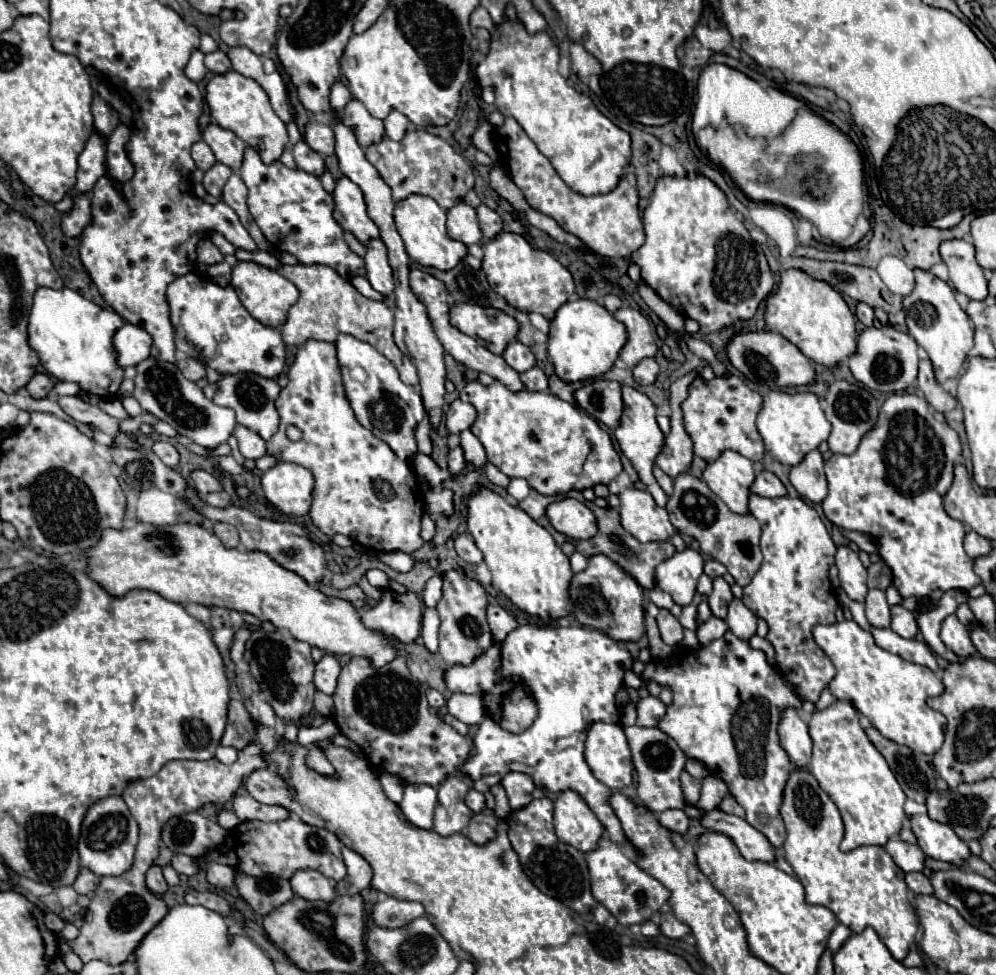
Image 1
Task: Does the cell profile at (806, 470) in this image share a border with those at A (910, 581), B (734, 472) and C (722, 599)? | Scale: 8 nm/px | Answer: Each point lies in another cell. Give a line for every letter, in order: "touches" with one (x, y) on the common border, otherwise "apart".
A: touches (827, 483)
B: apart
C: apart

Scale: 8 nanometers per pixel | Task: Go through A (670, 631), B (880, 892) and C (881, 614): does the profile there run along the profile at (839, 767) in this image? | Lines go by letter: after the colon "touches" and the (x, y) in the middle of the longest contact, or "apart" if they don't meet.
A: apart
B: touches (841, 817)
C: apart

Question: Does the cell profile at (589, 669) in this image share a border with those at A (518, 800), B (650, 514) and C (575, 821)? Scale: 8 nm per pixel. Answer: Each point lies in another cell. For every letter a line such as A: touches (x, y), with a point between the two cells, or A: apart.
A: touches (521, 773)
B: apart
C: touches (587, 805)

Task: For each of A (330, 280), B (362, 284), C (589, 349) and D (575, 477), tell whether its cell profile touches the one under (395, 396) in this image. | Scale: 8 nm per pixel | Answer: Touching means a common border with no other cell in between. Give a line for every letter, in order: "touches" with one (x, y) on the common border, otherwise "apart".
A: touches (381, 353)
B: apart
C: apart
D: apart

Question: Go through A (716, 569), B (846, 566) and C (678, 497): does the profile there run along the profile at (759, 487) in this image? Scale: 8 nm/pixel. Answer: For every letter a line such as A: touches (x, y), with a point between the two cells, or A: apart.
A: apart
B: apart
C: apart

